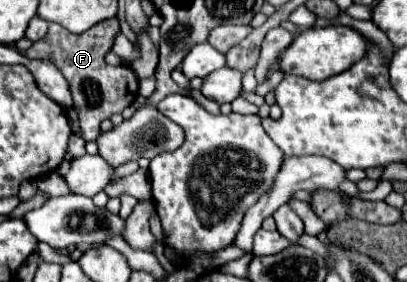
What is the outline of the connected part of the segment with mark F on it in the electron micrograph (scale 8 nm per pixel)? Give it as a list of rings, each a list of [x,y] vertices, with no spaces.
[[[115,17],[95,23],[89,31],[81,35],[73,35],[65,27],[57,23],[49,23],[47,35],[35,41],[25,51],[27,59],[51,61],[69,81],[73,95],[73,109],[79,115],[79,125],[85,141],[97,139],[101,133],[99,123],[103,119],[109,119],[113,114],[121,113],[137,97],[137,75],[129,67],[109,67],[103,59],[105,53],[111,49],[117,31],[119,31],[119,21]]]

